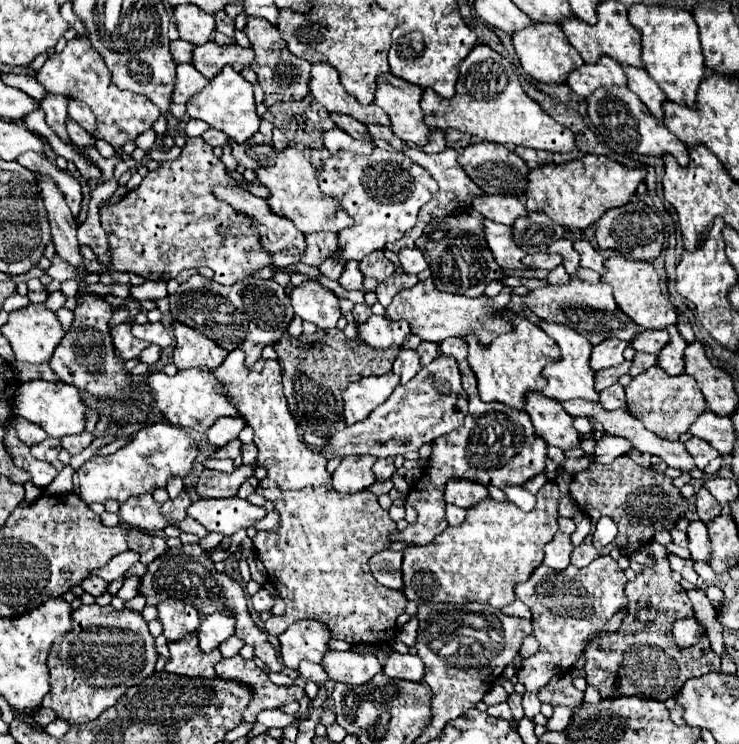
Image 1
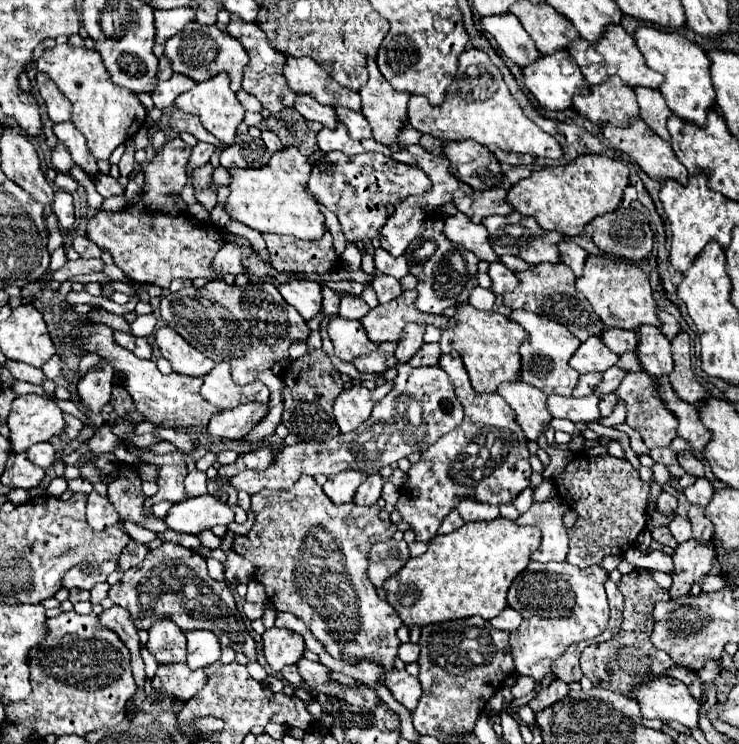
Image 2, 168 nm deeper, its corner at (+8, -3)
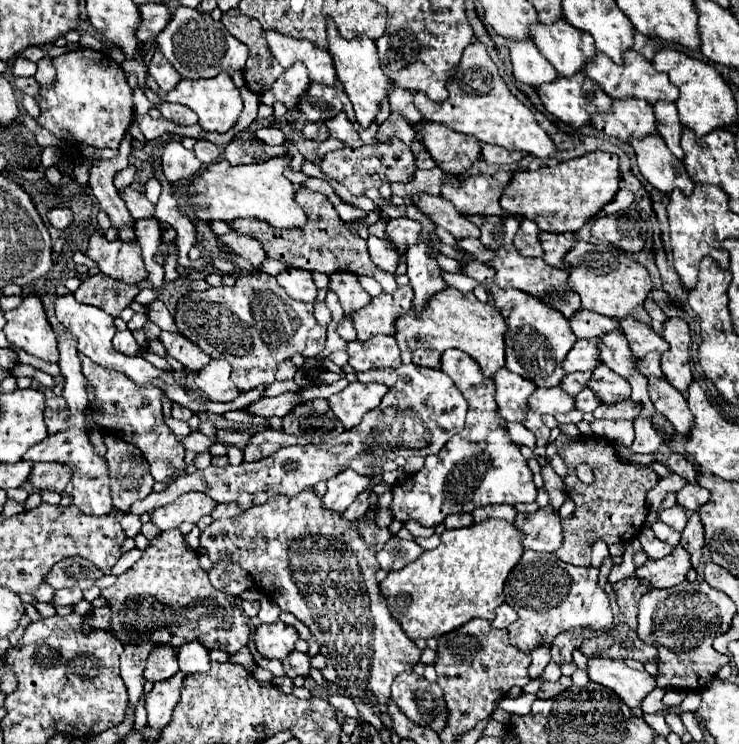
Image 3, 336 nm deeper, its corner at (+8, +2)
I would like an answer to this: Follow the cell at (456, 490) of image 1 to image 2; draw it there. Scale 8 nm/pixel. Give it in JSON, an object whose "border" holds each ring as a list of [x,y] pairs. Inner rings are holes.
{"border":[[[462,499],[458,503],[458,513],[464,521],[492,521],[500,517],[500,511],[496,505],[478,503],[474,499]]]}

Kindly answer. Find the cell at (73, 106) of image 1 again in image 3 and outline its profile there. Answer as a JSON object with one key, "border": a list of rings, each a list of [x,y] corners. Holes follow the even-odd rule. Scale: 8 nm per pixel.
{"border":[[[44,56],[42,60],[38,60],[38,72],[34,76],[38,80],[38,84],[46,90],[50,90],[54,86],[54,80],[56,80],[56,70],[52,66],[52,60],[48,56]]]}

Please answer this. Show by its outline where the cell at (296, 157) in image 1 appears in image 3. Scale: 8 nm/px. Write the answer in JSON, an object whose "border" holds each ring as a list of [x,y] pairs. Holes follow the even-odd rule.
{"border":[[[290,154],[274,156],[260,164],[232,166],[226,160],[210,164],[200,176],[196,176],[188,188],[192,194],[192,208],[198,218],[204,220],[236,220],[258,218],[276,228],[302,228],[308,218],[296,202],[294,184],[284,178],[284,170],[290,166]]]}

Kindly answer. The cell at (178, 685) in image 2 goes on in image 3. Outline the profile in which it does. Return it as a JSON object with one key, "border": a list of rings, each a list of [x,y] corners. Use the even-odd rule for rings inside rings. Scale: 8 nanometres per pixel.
{"border":[[[176,672],[174,678],[156,682],[152,692],[146,696],[146,712],[148,712],[148,724],[154,728],[164,728],[170,722],[172,710],[178,704],[180,690],[182,690],[184,674]]]}

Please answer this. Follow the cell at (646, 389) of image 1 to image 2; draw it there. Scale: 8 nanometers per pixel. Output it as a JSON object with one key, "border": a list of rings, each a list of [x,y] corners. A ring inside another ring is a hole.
{"border":[[[646,371],[634,373],[634,375],[628,373],[628,375],[622,379],[622,383],[618,385],[618,389],[614,391],[614,395],[624,401],[626,409],[628,409],[626,423],[628,423],[630,427],[634,427],[636,431],[640,431],[640,435],[642,435],[642,439],[644,439],[644,443],[646,443],[648,449],[668,447],[668,445],[670,445],[670,441],[676,437],[676,427],[678,427],[678,423],[674,421],[674,415],[670,415],[670,411],[666,411],[666,407],[662,405],[652,375],[646,375]]]}

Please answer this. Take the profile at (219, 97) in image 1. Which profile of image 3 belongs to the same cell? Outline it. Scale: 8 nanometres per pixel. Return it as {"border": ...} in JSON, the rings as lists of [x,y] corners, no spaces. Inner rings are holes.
{"border":[[[220,72],[218,76],[208,78],[208,80],[186,80],[186,78],[182,78],[178,82],[178,86],[166,94],[164,100],[166,102],[178,102],[178,104],[192,108],[198,114],[198,124],[208,132],[228,132],[236,124],[236,120],[242,112],[240,92],[226,72]]]}

